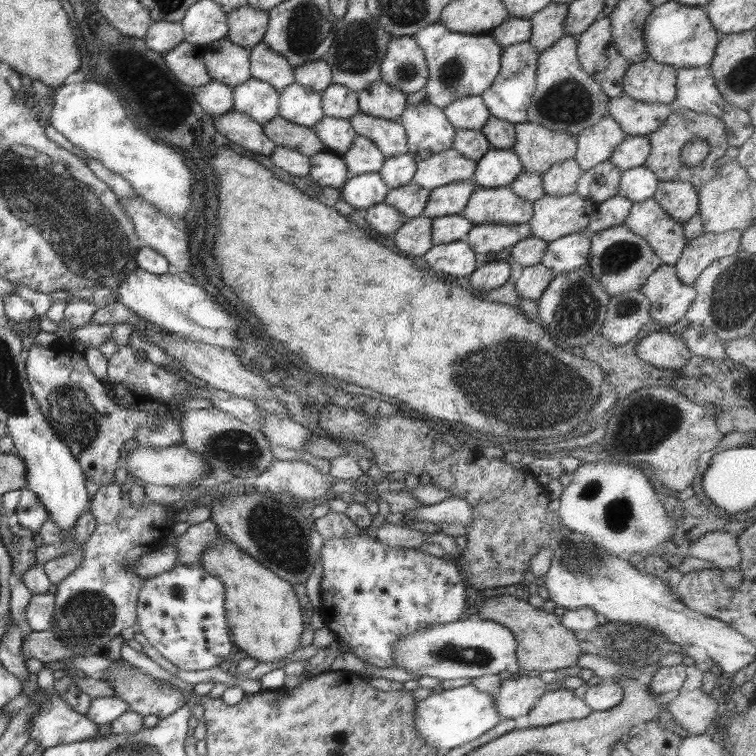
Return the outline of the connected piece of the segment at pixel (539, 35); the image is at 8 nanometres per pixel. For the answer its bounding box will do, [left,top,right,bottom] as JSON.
[528,3,567,53]

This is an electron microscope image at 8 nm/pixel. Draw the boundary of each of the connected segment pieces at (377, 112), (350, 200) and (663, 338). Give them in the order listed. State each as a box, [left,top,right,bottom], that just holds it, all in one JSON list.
[[357,78,406,121],[340,173,390,211],[635,332,692,368]]

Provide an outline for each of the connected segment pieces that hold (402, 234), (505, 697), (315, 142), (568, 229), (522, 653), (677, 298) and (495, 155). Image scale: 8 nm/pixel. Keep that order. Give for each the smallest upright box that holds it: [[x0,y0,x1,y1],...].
[[393,216,433,256],[493,675,547,719],[262,115,325,157],[528,194,594,244],[477,596,581,671],[639,263,696,328],[472,147,522,189]]

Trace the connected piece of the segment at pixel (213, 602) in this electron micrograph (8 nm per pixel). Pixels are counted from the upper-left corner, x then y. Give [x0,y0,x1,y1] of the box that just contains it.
[136,562,233,671]

